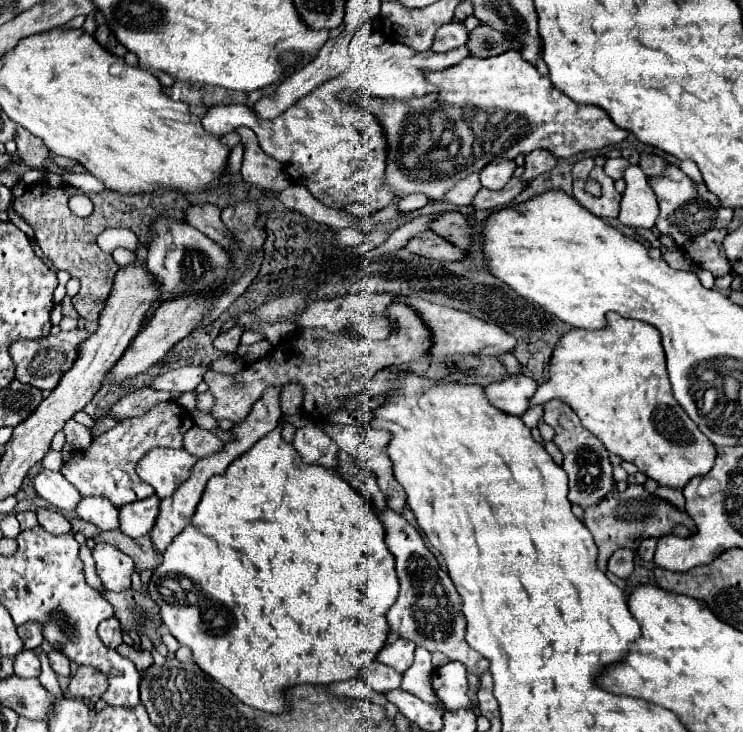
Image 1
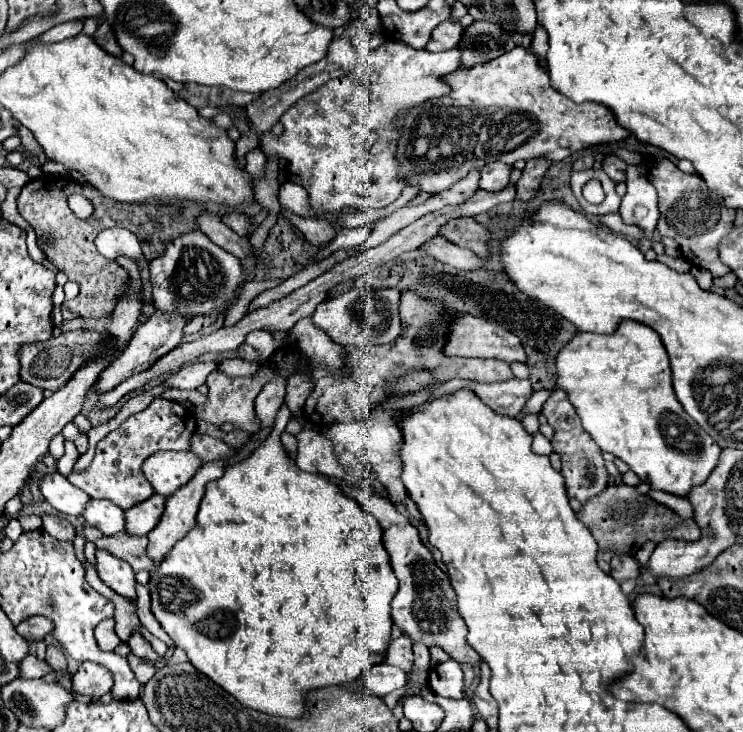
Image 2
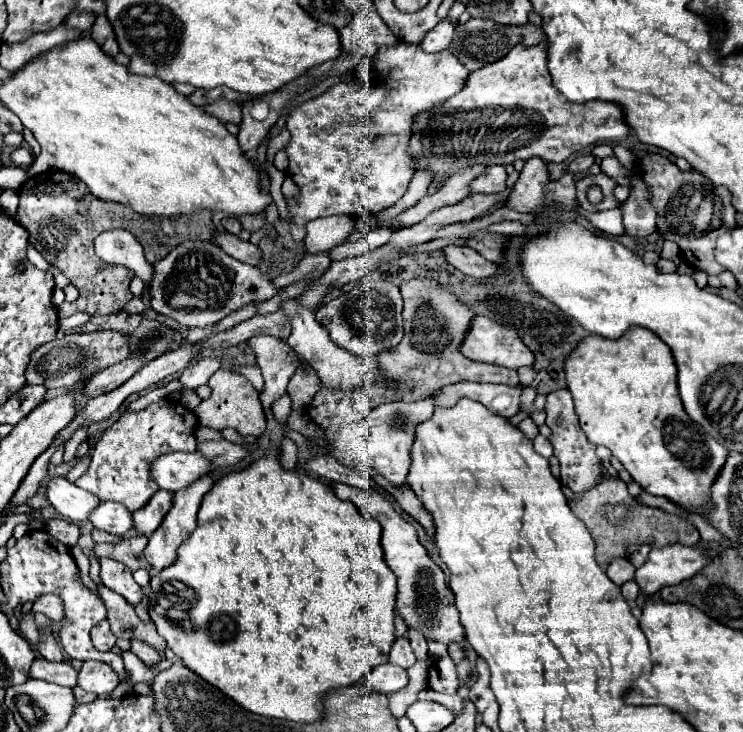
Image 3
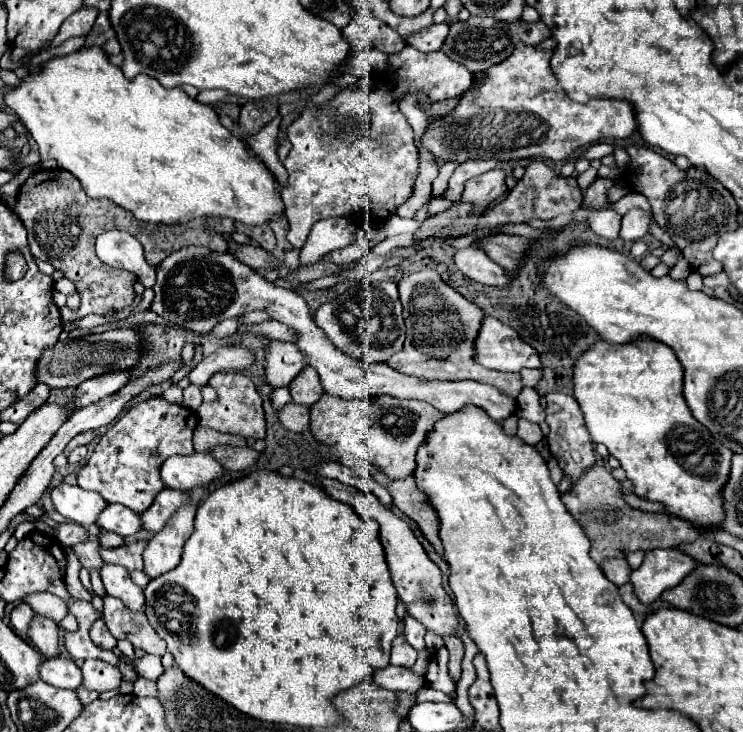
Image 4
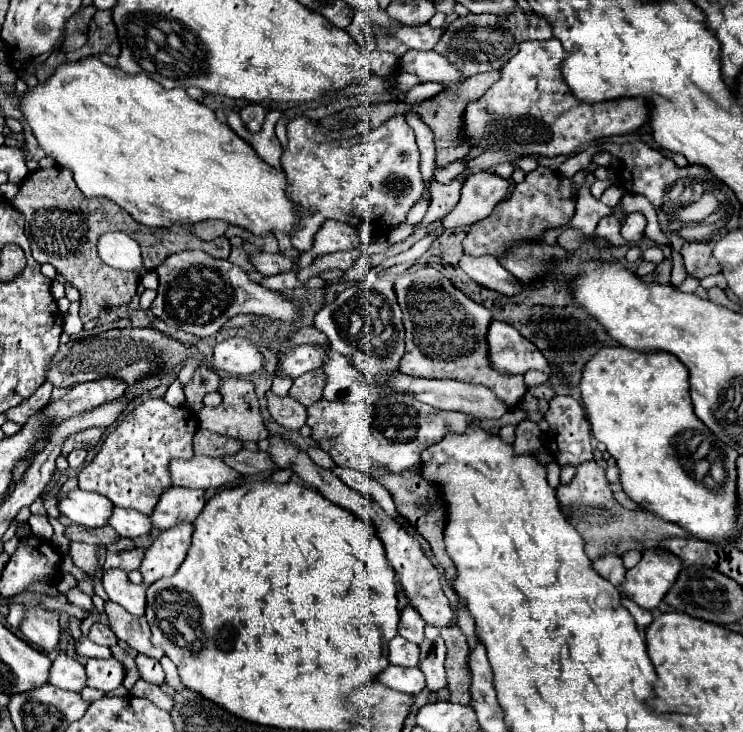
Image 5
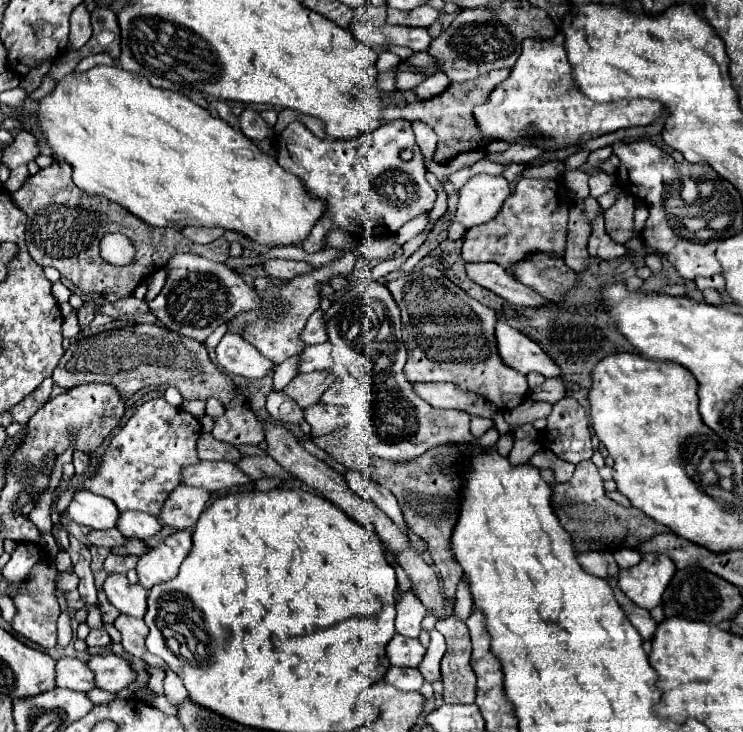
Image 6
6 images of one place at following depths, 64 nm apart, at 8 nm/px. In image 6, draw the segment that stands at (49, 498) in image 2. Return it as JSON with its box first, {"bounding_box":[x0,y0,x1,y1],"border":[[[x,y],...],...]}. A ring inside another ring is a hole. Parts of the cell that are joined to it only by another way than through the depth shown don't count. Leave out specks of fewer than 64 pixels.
{"bounding_box":[66,490,120,530],"border":[[[88,490],[76,492],[66,512],[74,522],[84,524],[92,530],[116,528],[116,522],[118,522],[118,516],[120,516],[118,508],[108,498],[96,496]]]}

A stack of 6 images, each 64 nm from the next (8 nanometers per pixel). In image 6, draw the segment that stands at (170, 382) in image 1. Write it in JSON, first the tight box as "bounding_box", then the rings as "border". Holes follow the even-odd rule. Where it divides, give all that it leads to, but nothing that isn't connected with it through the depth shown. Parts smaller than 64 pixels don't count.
{"bounding_box":[216,332,274,380],"border":[[[226,332],[216,346],[216,358],[224,372],[248,380],[264,378],[274,368],[268,358],[260,356],[260,352],[256,352],[256,348],[252,348],[240,334],[232,332]]]}

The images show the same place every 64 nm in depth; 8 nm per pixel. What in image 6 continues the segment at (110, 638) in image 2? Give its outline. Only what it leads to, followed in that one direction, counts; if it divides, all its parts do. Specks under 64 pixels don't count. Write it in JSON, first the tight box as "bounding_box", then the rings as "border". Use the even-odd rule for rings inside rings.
{"bounding_box":[86,630,112,646],"border":[[[90,630],[90,634],[86,636],[86,646],[106,646],[110,642],[112,640],[106,630]]]}

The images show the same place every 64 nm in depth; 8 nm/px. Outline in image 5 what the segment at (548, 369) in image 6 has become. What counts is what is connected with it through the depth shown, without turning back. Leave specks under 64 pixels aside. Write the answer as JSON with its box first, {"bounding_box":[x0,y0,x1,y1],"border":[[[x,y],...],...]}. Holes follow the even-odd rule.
{"bounding_box":[488,322,550,374],"border":[[[492,322],[488,330],[490,362],[500,372],[526,374],[528,370],[540,370],[550,374],[550,364],[542,352],[526,340],[514,326],[506,322]]]}

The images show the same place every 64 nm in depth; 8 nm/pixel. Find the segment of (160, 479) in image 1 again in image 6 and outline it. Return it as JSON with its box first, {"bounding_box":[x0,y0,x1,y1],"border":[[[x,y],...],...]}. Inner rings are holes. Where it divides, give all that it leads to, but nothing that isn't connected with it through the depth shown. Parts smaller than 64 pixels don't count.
{"bounding_box":[184,462,250,492],"border":[[[200,462],[184,468],[184,484],[218,492],[232,486],[244,486],[250,478],[232,462]]]}

